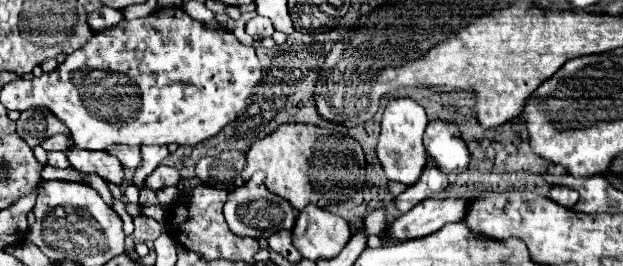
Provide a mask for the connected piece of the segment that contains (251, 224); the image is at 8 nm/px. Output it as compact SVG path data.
M256 171L246 185L236 187L228 193L228 201L224 205L224 217L234 235L248 235L256 239L270 237L274 231L280 229L292 229L296 221L292 205L288 205L288 201L284 201L282 197L276 197L274 193L268 193L268 189L264 189L264 173L260 171Z

